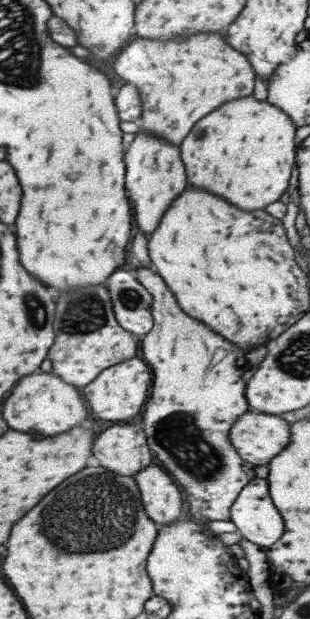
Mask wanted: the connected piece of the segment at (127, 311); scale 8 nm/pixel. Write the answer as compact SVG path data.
M117 270L107 278L107 290L117 324L140 338L152 327L151 294L127 271Z

